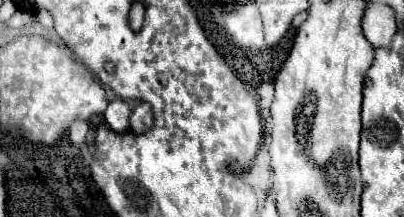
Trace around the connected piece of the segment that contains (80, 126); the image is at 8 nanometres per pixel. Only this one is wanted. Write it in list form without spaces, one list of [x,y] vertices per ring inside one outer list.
[[[75,121],[75,125],[73,125],[73,127],[71,127],[71,131],[69,131],[71,143],[73,143],[75,147],[79,147],[81,143],[85,143],[87,131],[89,131],[89,127],[87,127],[87,123],[85,123],[85,121]]]

